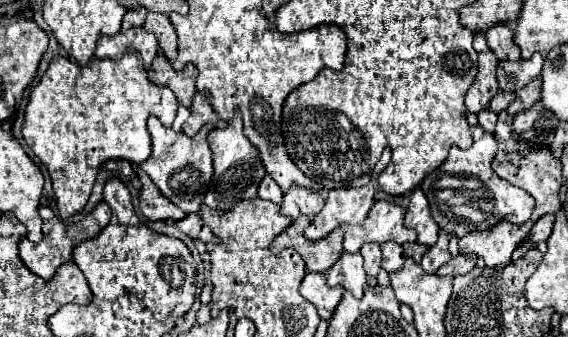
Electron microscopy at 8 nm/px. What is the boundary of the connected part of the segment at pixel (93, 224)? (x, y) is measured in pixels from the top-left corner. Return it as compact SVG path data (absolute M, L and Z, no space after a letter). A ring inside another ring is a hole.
M98 202L98 204L94 206L94 210L92 210L80 224L68 226L68 224L62 222L58 216L54 216L54 212L52 212L48 206L40 206L38 210L40 210L40 218L42 218L42 222L44 222L44 226L42 226L44 238L42 238L38 244L34 244L34 242L22 238L20 244L18 244L18 250L20 250L22 262L28 266L28 270L34 272L36 276L44 278L44 280L50 280L50 278L54 276L56 268L72 258L72 248L74 248L78 242L82 242L86 236L94 238L94 236L110 222L110 216L112 216L108 204L106 204L106 202ZM86 222L88 222L88 224L86 224Z

